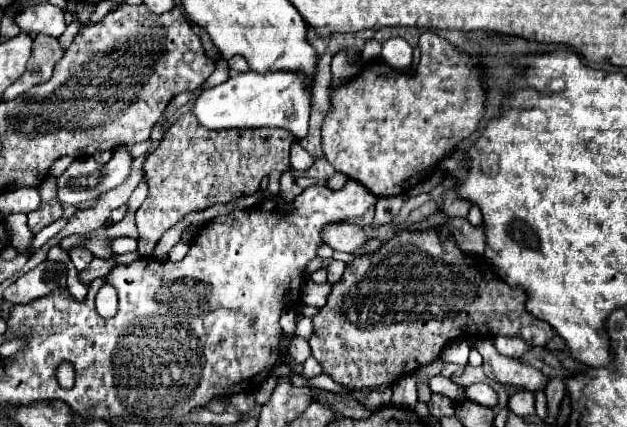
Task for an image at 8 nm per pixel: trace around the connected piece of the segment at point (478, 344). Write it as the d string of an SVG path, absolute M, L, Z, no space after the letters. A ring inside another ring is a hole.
M489 337L477 339L471 343L483 355L483 371L489 381L497 381L503 385L515 385L529 391L545 391L549 377L539 369L529 367L517 359L499 355Z

